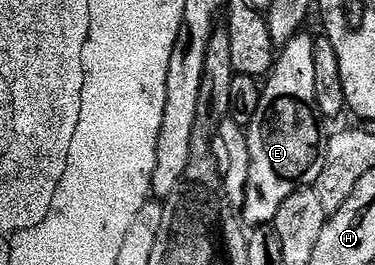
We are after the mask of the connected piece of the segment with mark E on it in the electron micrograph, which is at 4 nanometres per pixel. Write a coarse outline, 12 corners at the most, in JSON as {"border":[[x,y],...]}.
{"border":[[288,37],[245,121],[244,225],[318,156],[315,40]]}

